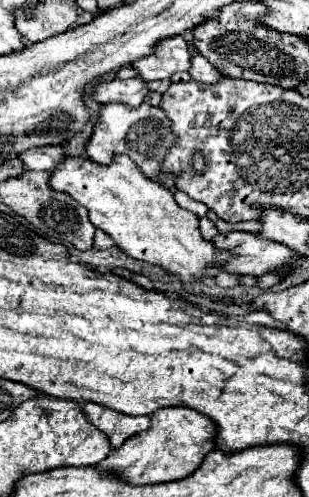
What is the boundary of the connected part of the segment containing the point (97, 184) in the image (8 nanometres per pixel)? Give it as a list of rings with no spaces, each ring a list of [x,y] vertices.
[[[128,155],[114,157],[110,165],[98,165],[82,157],[66,157],[52,173],[50,187],[68,193],[84,205],[92,225],[108,233],[128,257],[158,265],[184,283],[216,277],[230,259],[230,253],[220,251],[212,241],[202,237],[198,215],[182,209],[174,193],[148,179]]]

